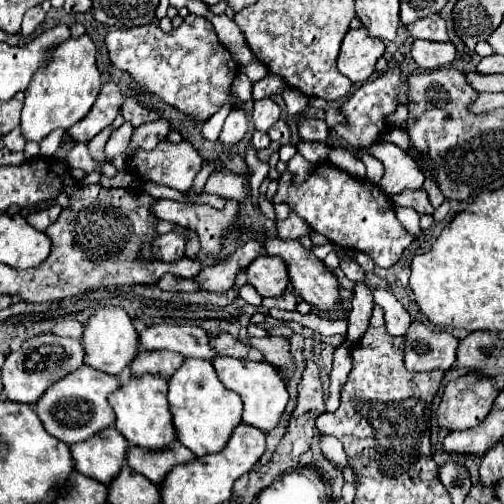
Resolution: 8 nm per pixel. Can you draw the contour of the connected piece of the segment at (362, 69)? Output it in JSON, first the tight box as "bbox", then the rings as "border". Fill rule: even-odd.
{"bbox":[338,28,384,84],"border":[[[364,28],[348,30],[342,40],[338,70],[350,78],[354,84],[364,82],[374,72],[376,60],[384,54],[384,42],[378,38],[370,38]]]}

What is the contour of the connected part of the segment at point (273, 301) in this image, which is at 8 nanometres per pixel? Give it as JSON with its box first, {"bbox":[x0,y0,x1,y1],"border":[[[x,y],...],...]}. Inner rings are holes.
{"bbox":[262,292,296,310],"border":[[[284,292],[278,298],[264,298],[262,300],[262,310],[270,310],[270,308],[282,308],[282,310],[296,310],[296,296],[292,292]]]}

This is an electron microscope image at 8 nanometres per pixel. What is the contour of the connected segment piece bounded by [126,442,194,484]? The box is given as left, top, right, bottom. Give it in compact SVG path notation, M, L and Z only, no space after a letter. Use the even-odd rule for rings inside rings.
M180 442L170 444L170 448L164 448L162 452L146 452L146 448L138 448L138 446L128 446L126 452L128 466L144 474L154 484L160 484L166 472L170 472L174 466L190 460L194 460L194 454Z

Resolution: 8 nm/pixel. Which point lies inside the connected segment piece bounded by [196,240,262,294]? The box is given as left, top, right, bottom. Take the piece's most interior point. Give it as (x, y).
(220, 277)

